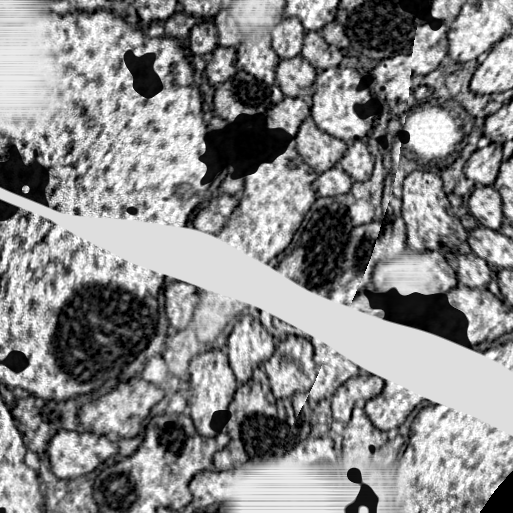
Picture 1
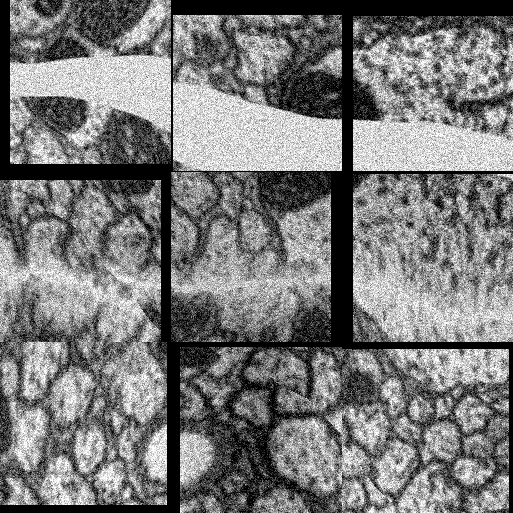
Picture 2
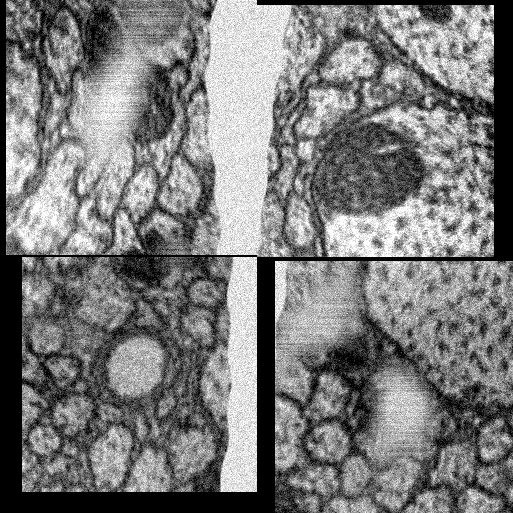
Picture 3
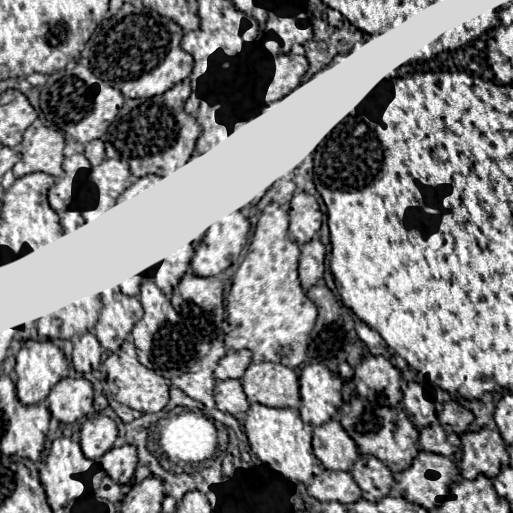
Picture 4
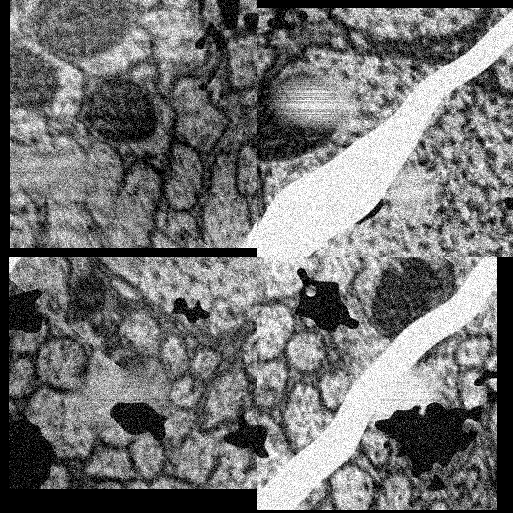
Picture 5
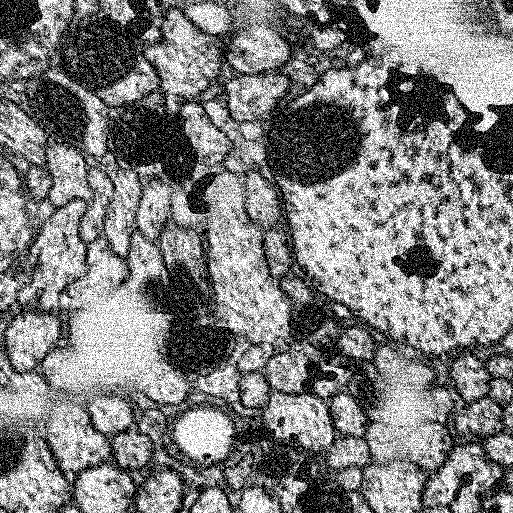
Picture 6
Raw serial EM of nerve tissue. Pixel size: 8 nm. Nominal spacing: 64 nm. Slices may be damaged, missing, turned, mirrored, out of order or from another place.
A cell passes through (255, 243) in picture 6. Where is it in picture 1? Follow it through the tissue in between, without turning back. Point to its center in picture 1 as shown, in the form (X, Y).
(279, 196)

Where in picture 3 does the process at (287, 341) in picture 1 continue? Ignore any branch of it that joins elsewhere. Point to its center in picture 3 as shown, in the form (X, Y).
(141, 192)

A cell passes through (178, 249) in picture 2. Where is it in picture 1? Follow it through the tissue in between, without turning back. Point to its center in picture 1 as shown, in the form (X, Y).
(250, 340)

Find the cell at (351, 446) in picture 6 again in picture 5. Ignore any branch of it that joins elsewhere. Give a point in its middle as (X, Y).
(108, 463)

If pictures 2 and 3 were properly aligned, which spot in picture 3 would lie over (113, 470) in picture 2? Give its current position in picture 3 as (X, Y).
(69, 362)

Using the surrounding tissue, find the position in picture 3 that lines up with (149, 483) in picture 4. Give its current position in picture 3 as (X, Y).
(81, 400)

